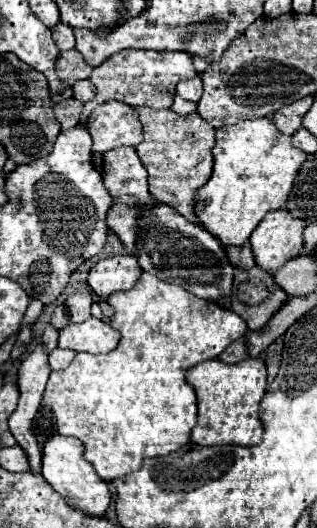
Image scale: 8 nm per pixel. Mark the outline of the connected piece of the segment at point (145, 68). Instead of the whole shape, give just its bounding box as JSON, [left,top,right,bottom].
[80,50,199,122]

